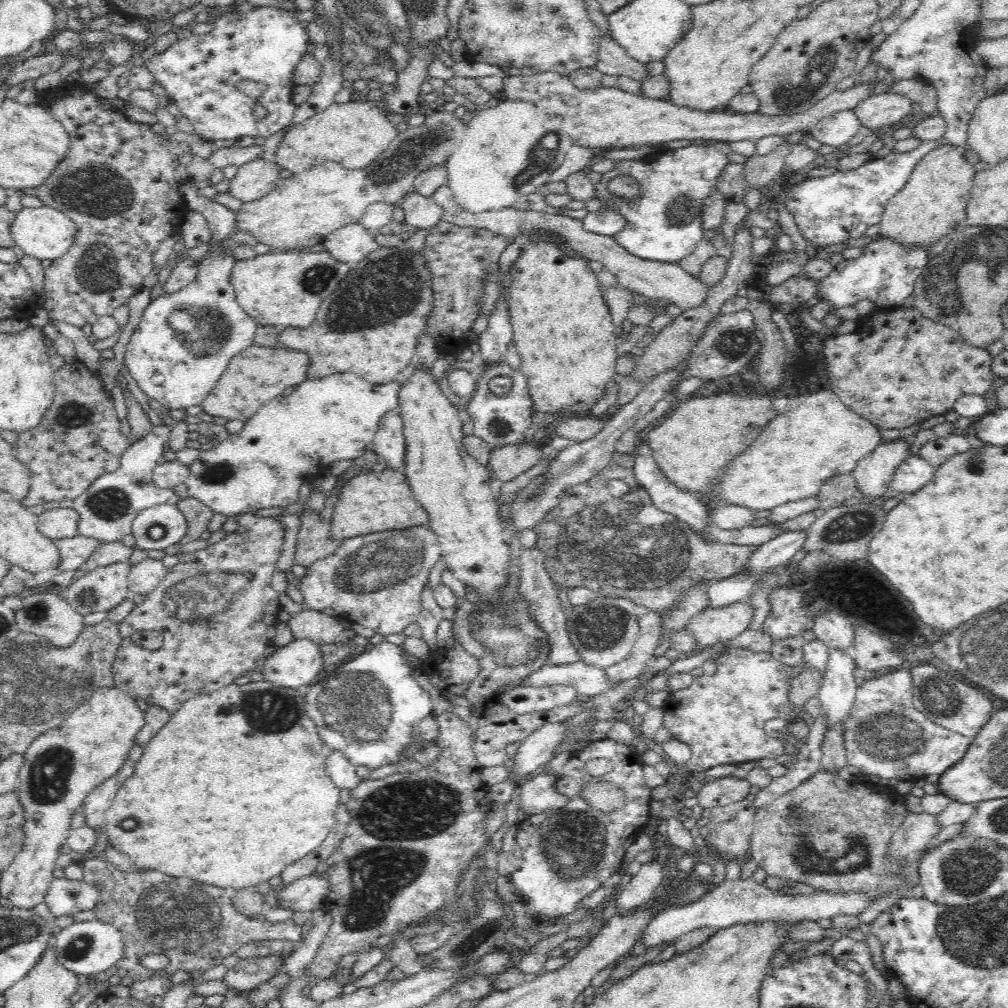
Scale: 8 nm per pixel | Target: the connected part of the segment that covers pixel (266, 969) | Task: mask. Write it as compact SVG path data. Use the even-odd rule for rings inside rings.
M279 954L241 959L227 970L223 981L228 988L240 993L250 991L283 971L284 958Z

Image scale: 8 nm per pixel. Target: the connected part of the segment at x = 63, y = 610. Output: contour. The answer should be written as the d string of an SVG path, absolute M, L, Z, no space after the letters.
M37 593L22 598L22 607L14 612L21 632L48 639L58 648L72 646L83 629L83 615L59 595Z

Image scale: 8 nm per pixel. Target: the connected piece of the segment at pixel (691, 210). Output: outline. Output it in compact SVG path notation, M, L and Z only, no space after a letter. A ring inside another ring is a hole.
M717 141L716 144L713 145L689 145L686 147L681 148L675 148L675 149L669 149L665 147L661 147L661 150L657 153L647 155L645 157L642 157L641 159L632 159L632 160L619 160L615 167L608 172L605 172L601 176L601 180L598 184L595 185L595 195L598 197L598 200L600 201L602 207L601 210L612 210L616 211L618 215L621 215L624 219L626 219L626 228L620 232L620 234L614 236L613 238L616 240L617 244L620 244L620 247L624 248L627 252L630 252L633 256L636 256L640 259L648 259L653 261L662 261L662 262L669 262L669 264L676 264L679 262L679 260L682 260L686 258L686 256L690 256L692 252L698 247L698 244L704 239L704 230L703 230L703 221L702 221L702 212L703 212L703 205L706 199L706 196L710 196L712 192L715 192L718 190L718 178L720 178L720 174L724 172L724 168L730 164L730 158L728 158L728 154L730 152L733 152L732 147L726 143L726 141ZM620 175L630 175L634 177L634 179L638 180L638 183L642 185L642 196L640 196L640 199L637 199L636 201L633 201L630 203L630 201L622 202L622 200L616 200L614 196L606 196L604 194L604 186L608 186L608 183L617 176Z

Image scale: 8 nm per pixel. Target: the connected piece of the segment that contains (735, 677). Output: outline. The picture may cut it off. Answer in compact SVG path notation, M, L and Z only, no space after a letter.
M747 639L741 646L723 650L717 658L714 674L705 674L695 677L694 682L685 690L678 690L666 698L663 706L664 725L672 739L682 741L691 749L691 758L687 763L689 768L694 768L697 772L708 771L718 765L734 765L758 761L764 758L778 760L784 755L783 739L786 735L779 738L772 738L764 732L764 725L768 720L782 718L789 722L797 715L794 713L793 704L789 702L788 695L792 693L793 686L790 672L793 666L786 666L778 662L771 652L755 652L747 648Z

